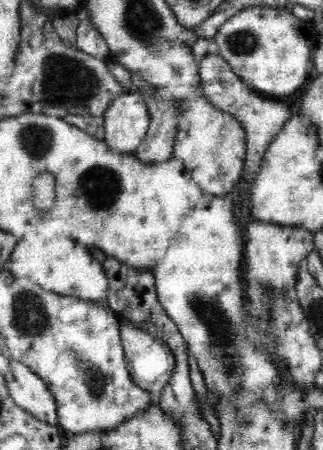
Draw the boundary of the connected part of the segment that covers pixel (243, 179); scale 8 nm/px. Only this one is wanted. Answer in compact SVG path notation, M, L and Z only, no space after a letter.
M208 53L200 60L198 65L204 96L212 103L212 106L216 110L221 110L235 116L241 127L244 128L245 157L243 171L241 172L240 180L234 185L229 194L233 200L233 204L237 208L250 200L248 192L256 174L258 174L258 170L260 170L262 158L264 158L264 154L268 150L268 145L276 138L276 134L290 120L290 108L284 102L270 100L270 96L259 94L249 87L233 71L229 62L224 60L220 55Z

